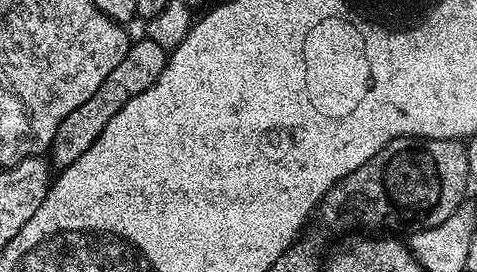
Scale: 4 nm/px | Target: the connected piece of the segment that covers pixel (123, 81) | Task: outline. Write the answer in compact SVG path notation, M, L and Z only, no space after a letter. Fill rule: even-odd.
M148 38L140 39L134 39L130 43L127 54L123 54L123 62L119 62L119 66L115 66L115 70L107 74L103 86L99 86L99 90L95 90L95 94L91 94L91 98L87 98L83 106L71 110L71 114L67 114L63 122L59 122L59 130L55 130L53 145L47 153L54 169L72 168L73 163L81 159L83 153L91 150L99 134L103 134L103 126L107 126L107 122L111 122L111 118L119 114L121 107L131 98L143 94L143 90L147 90L152 84L156 84L159 74L163 74L167 49L159 46L159 42L151 42Z

